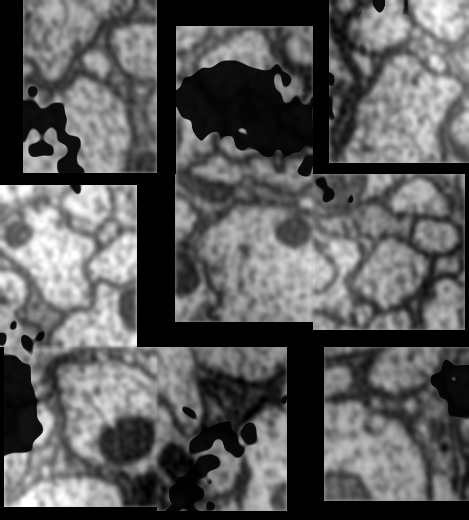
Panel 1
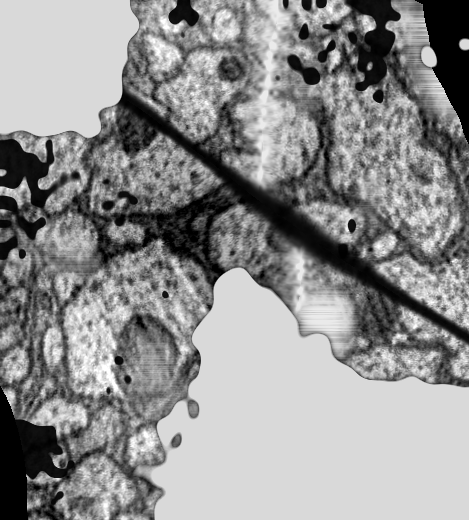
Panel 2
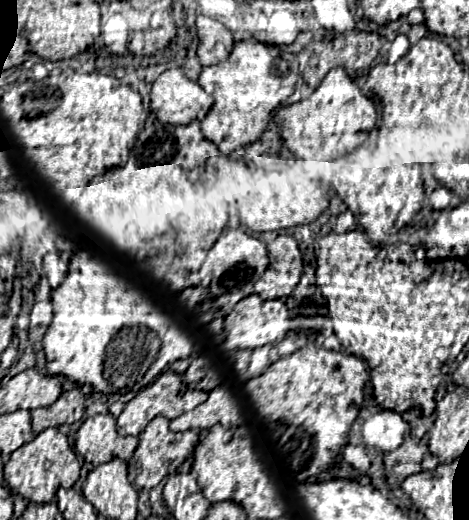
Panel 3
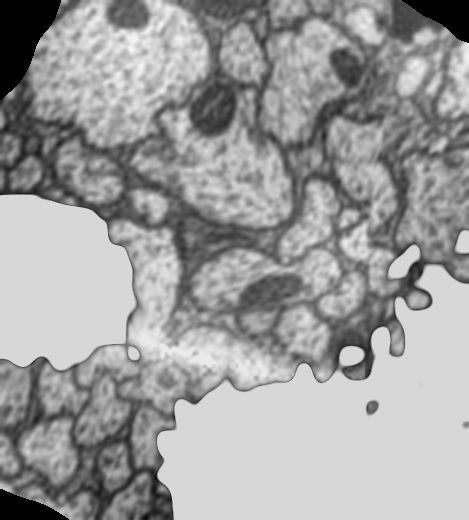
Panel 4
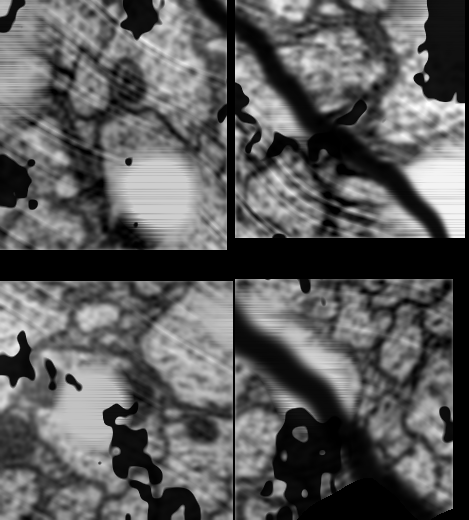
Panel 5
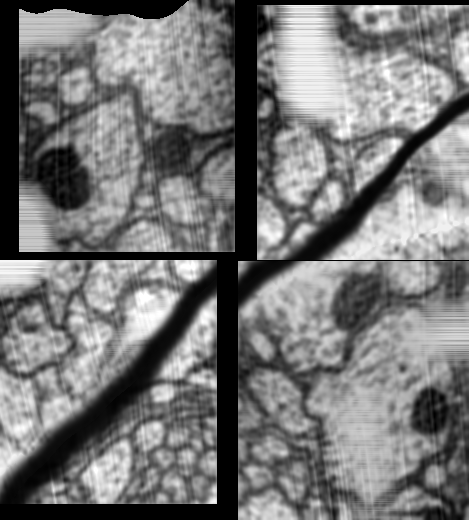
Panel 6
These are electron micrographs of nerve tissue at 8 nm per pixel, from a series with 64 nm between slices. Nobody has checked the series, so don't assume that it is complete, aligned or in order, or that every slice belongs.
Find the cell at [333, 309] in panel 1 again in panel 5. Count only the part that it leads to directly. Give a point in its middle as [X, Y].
[402, 346]

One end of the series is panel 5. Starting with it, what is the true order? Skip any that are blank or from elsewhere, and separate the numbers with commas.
5, 3, 6, 2, 4, 1

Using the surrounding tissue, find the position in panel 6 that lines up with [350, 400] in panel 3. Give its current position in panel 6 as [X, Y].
[100, 113]

